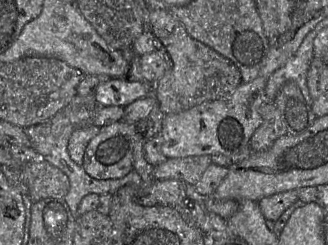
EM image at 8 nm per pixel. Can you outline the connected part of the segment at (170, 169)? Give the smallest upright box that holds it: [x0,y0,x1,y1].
[153,155,211,186]

